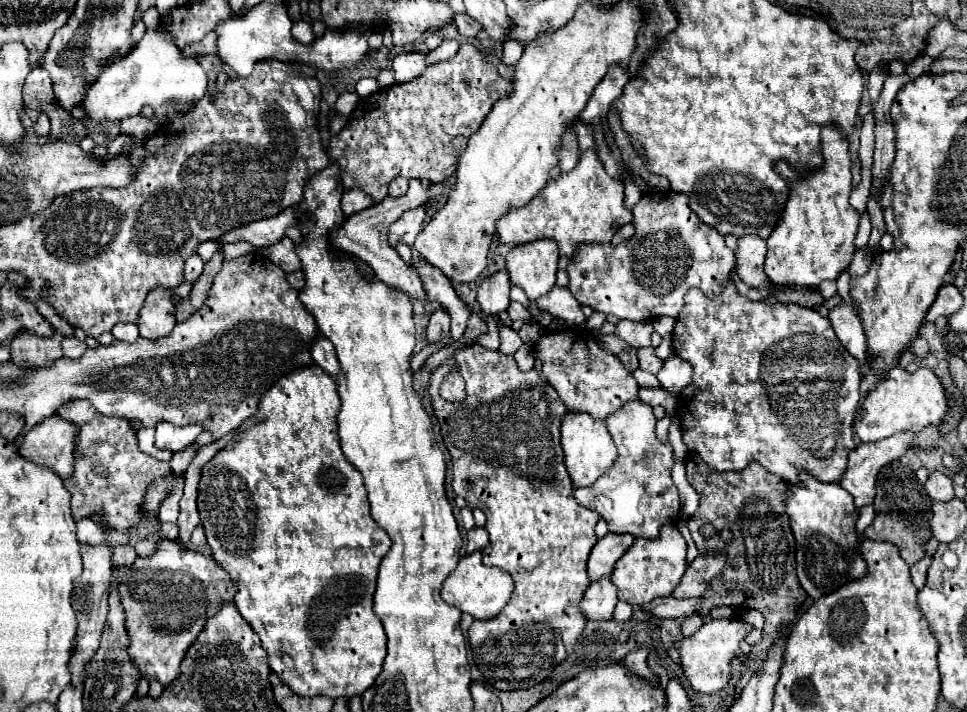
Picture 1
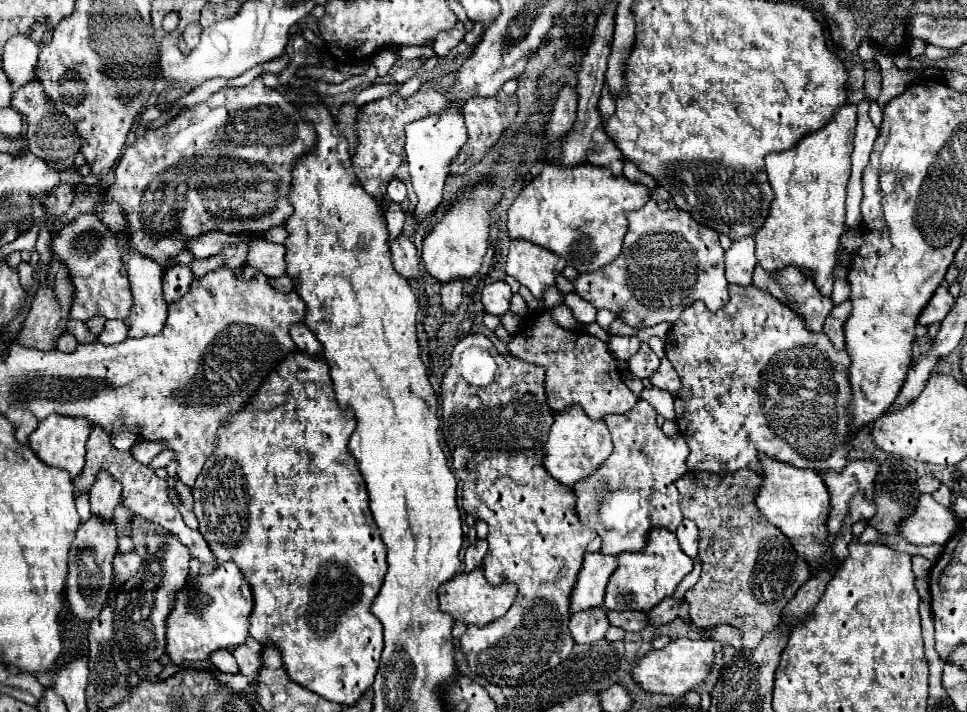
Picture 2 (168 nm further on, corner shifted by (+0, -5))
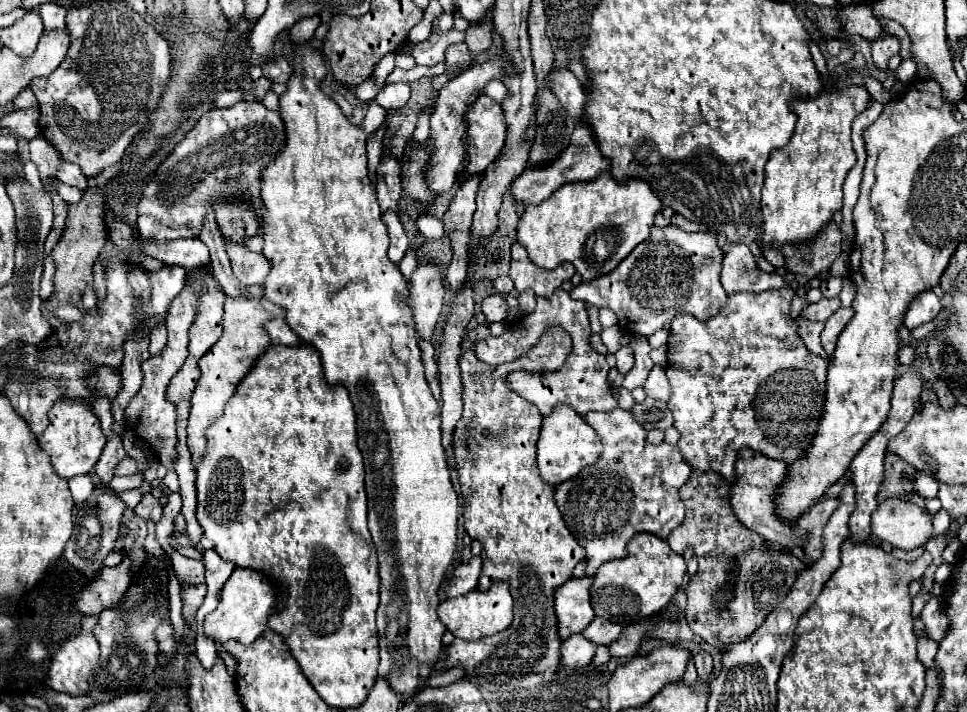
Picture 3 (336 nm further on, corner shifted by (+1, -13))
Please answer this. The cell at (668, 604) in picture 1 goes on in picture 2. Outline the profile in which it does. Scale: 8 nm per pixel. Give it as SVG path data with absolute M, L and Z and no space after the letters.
M606 612L610 626L618 626L626 632L638 632L646 628L646 612Z

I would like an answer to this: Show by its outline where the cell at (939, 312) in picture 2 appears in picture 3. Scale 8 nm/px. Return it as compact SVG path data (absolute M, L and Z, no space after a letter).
M927 290L911 302L911 308L905 314L905 326L913 330L925 322L931 322L939 314L939 310L941 310L941 300L935 296L933 290Z

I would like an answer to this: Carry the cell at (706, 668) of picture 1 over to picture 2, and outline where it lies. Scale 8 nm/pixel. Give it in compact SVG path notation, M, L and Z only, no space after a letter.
M676 638L662 650L650 650L638 664L632 668L632 680L650 694L670 694L684 696L688 690L700 686L710 672L710 664L714 660L714 642L708 640L690 640Z

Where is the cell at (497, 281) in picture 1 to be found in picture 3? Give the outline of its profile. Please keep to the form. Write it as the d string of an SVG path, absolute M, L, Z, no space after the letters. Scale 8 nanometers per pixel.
M491 294L491 296L487 296L485 300L483 300L483 304L481 304L483 308L483 314L485 314L485 318L487 318L487 322L491 324L491 322L503 322L505 318L507 318L507 312L509 312L509 304L507 304L507 300L501 296L501 294Z

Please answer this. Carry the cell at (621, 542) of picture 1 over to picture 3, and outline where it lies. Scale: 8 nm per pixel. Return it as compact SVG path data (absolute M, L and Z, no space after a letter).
M595 576L569 578L555 592L555 614L559 620L559 636L565 640L571 634L583 632L595 618L591 610L591 584Z

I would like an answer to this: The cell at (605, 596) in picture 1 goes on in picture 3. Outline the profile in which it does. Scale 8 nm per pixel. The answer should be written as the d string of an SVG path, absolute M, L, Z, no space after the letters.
M571 634L571 638L563 640L561 644L561 664L569 668L581 668L593 660L595 650L597 644L591 642L585 634Z

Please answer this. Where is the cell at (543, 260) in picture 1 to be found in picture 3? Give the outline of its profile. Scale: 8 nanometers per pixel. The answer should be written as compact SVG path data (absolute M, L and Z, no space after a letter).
M519 242L511 246L511 254L513 258L511 258L509 276L515 284L517 294L533 290L535 296L551 296L555 288L563 284L563 280L569 280L575 274L575 268L571 264L561 264L555 270L539 270L539 266L535 266L529 260L527 250Z

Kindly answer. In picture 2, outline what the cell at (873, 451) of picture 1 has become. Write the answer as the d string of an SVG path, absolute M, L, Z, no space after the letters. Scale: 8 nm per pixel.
M852 460L844 466L844 470L824 474L824 484L830 494L830 516L826 522L828 534L838 534L844 522L844 514L848 512L848 502L858 490L864 490L866 498L874 496L876 474L878 462L874 460Z

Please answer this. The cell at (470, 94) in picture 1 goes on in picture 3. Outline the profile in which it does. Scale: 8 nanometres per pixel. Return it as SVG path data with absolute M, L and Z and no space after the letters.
M481 94L467 112L467 150L469 162L459 174L459 182L481 176L505 146L507 124L501 104Z

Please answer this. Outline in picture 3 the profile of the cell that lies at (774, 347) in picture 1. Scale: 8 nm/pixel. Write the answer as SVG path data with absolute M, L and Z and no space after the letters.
M781 288L781 290L765 290L765 292L737 292L731 294L727 300L727 306L711 320L707 322L699 322L695 316L677 316L671 324L669 330L669 350L667 350L667 378L671 382L671 398L669 398L669 410L673 412L673 426L677 428L677 432L681 434L679 438L679 450L683 454L683 458L689 462L691 468L695 470L715 470L719 476L727 478L727 482L735 482L735 458L739 454L741 448L749 446L755 452L765 454L767 458L779 458L785 464L791 464L795 460L803 460L807 454L807 448L811 446L817 428L819 428L819 420L823 414L823 406L825 406L825 390L827 390L827 366L829 360L819 358L815 354L811 354L807 350L807 346L803 344L801 336L797 334L797 324L795 320L789 318L789 306L791 306L791 298L793 298L793 290L791 288Z

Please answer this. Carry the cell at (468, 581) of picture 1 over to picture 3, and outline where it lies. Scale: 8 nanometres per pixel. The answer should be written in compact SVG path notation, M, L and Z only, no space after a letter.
M497 582L487 592L471 590L469 594L463 594L459 598L445 598L437 608L437 616L447 626L447 630L451 630L457 638L465 638L465 640L477 640L483 636L503 632L505 628L509 628L513 620L511 590L505 582Z

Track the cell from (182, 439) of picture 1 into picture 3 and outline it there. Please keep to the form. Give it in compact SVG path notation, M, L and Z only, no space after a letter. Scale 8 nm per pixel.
M125 456L119 462L119 466L115 468L115 476L131 476L131 474L137 474L137 466L139 466L139 462L135 458Z

